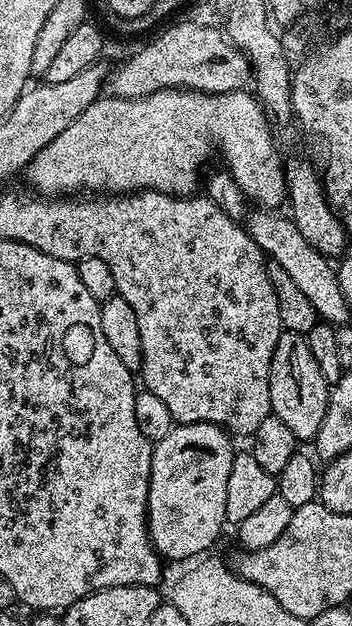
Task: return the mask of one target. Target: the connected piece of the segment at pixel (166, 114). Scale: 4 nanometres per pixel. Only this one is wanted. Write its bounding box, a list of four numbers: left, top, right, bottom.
[24,89,287,209]

